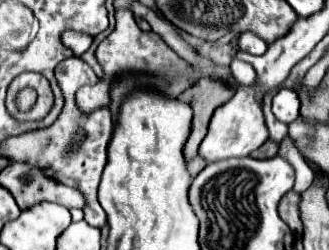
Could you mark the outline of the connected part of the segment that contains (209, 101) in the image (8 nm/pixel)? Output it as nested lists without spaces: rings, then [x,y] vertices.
[[[199,79],[199,83],[191,89],[185,89],[179,99],[189,103],[193,107],[193,121],[191,121],[191,133],[189,141],[185,143],[185,161],[191,161],[197,155],[197,149],[207,135],[209,119],[213,117],[213,111],[227,103],[233,97],[233,89],[211,79]]]

